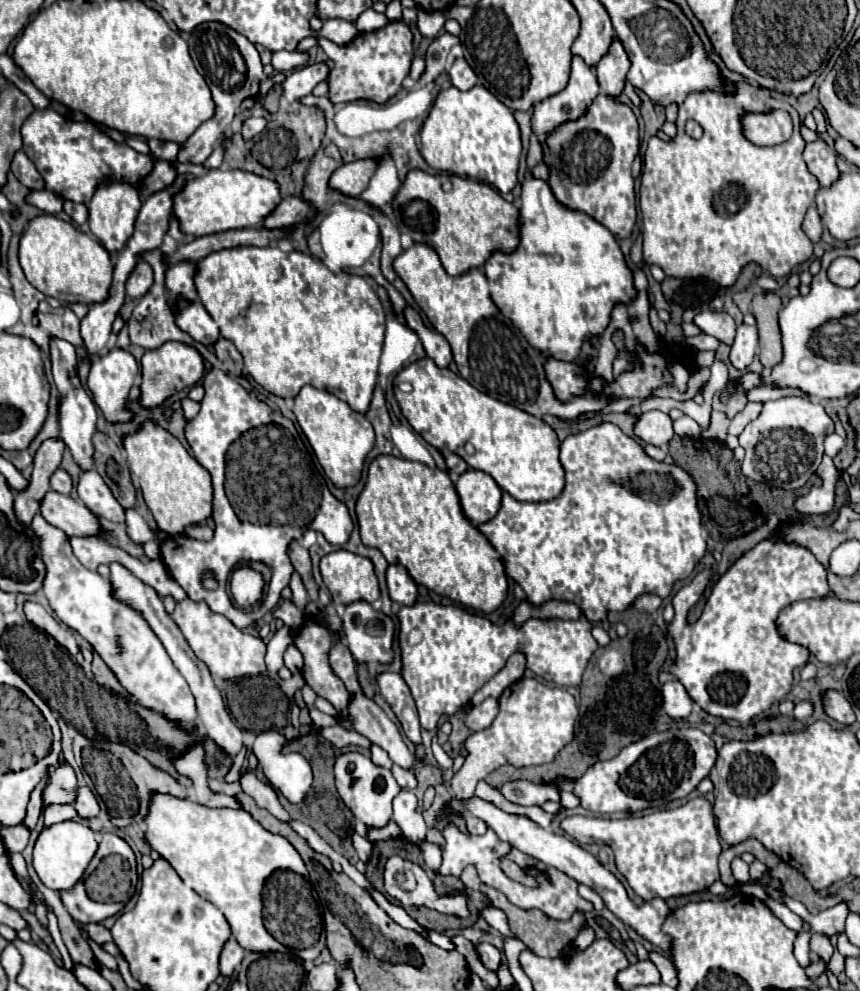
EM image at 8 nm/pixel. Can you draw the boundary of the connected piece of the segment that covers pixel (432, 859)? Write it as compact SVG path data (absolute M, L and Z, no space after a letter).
M425 841L425 843L421 845L421 853L423 853L423 859L425 859L427 867L433 871L437 871L442 862L441 849L439 849L437 845Z

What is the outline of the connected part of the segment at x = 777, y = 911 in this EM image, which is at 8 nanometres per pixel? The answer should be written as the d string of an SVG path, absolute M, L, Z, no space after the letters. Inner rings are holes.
M769 899L769 903L765 903L771 911L773 911L773 915L775 917L779 917L791 931L809 931L809 923L807 921L803 921L799 915L795 915L787 905L783 905L783 903L777 903L775 899Z

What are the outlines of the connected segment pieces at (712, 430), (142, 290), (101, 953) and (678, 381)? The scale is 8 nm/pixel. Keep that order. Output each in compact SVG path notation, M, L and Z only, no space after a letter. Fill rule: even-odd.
M713 411L709 427L701 429L701 437L703 437L703 439L709 439L709 441L719 441L719 443L723 443L725 437L727 437L727 425L729 425L729 419L727 419L723 413Z
M141 259L127 279L127 295L139 299L151 289L151 285L153 285L153 269L149 267L147 261Z
M89 940L88 942L91 949L93 949L93 953L95 953L95 957L97 957L97 961L99 961L101 965L118 972L116 959L94 941Z
M675 363L671 367L671 374L674 377L674 383L681 393L687 393L687 384L689 380L689 371L681 363Z

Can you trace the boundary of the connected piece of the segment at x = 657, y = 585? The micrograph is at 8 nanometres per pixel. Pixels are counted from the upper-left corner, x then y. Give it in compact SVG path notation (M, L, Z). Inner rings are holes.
M611 423L567 437L561 443L561 465L565 469L565 489L559 497L541 503L521 503L509 493L503 493L499 513L491 521L477 527L497 551L497 557L505 565L505 573L523 587L531 603L539 605L549 599L573 601L583 609L591 623L597 623L605 619L607 611L627 609L635 597L643 593L667 597L677 579L685 579L693 573L697 561L705 553L705 537L695 483L681 467L653 461L643 453L641 445L633 437L623 435L621 429ZM619 483L629 485L621 489L627 489L627 499L633 501L625 509L615 505ZM629 513L647 517L657 515L659 519L649 523L623 521Z

